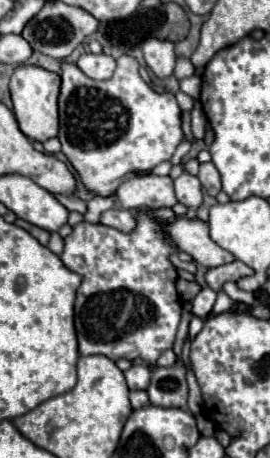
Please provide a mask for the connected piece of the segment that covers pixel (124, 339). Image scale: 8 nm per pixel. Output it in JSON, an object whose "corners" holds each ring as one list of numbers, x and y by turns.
{"corners":[[136,213,136,229,132,233,122,233,114,227,78,223,74,231,64,239,64,253,60,255,62,263,82,275,82,285,78,287,76,297,76,333,80,355,104,355,112,361,126,357,140,357,148,367,156,367,162,351,170,349,176,339,176,331,180,325,180,297,176,291,176,267,170,263,168,255,174,253,166,241,162,241,162,233,158,233,158,225,150,221,150,217,138,217]]}

